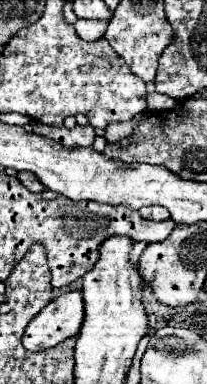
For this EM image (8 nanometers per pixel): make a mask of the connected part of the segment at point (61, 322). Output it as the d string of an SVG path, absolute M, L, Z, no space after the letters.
M69 291L53 299L35 319L27 325L23 347L27 351L43 351L75 337L85 317L81 291Z

